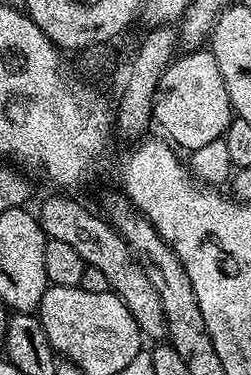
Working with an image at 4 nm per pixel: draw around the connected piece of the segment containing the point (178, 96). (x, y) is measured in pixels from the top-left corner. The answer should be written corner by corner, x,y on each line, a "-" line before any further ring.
203,47
184,54
184,57
176,56
161,75
154,100
153,121
167,132
166,140
172,146
190,151
220,140
233,119
233,110
215,56

